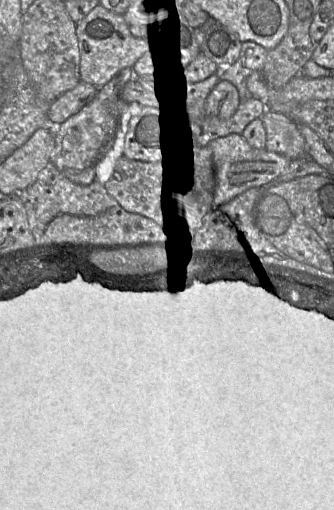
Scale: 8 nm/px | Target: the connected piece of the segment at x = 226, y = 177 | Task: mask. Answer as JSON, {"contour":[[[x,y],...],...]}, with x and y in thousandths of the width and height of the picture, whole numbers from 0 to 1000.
{"contour":[[[692,261],[620,278],[644,324],[638,410],[692,392],[734,373],[793,363],[847,341],[871,312],[799,292],[751,286],[716,261]]]}

